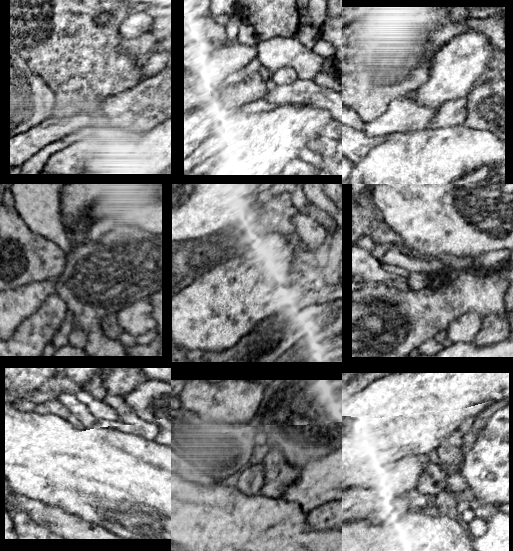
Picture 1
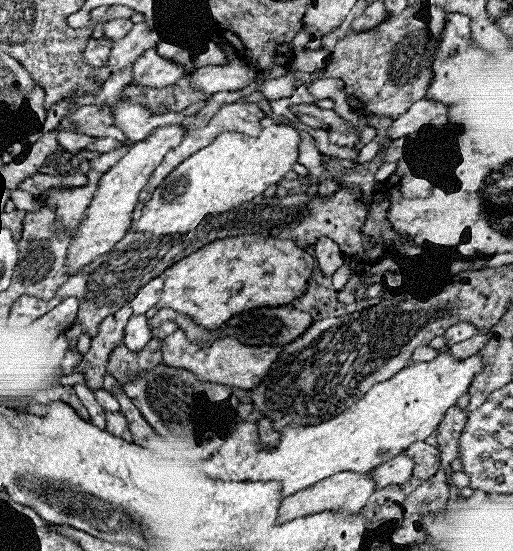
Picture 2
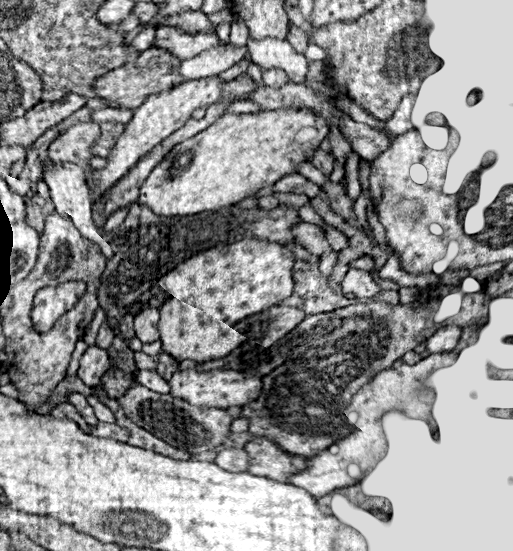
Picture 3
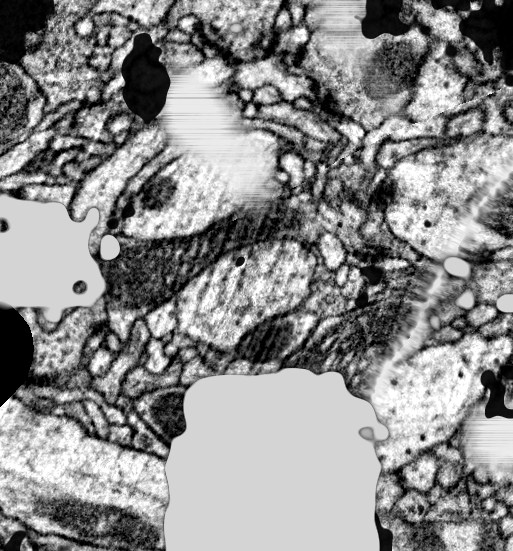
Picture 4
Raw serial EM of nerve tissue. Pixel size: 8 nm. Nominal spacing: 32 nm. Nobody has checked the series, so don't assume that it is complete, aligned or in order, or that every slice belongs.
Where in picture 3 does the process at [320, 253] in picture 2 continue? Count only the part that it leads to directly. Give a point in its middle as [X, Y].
[311, 237]

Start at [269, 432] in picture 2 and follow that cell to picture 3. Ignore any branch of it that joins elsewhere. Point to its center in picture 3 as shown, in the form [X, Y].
[272, 463]

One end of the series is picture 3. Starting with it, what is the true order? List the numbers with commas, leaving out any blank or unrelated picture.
3, 1, 4, 2

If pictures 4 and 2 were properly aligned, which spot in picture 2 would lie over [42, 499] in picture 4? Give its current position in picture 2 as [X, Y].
[51, 486]

